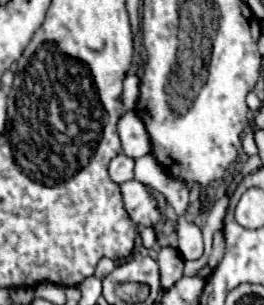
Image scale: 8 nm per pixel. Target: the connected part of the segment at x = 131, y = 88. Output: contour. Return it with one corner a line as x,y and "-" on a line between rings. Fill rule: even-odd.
128,74
126,80
124,80
124,94
122,94
122,102
128,110
134,110
136,106
136,100
138,100
138,76
136,74

